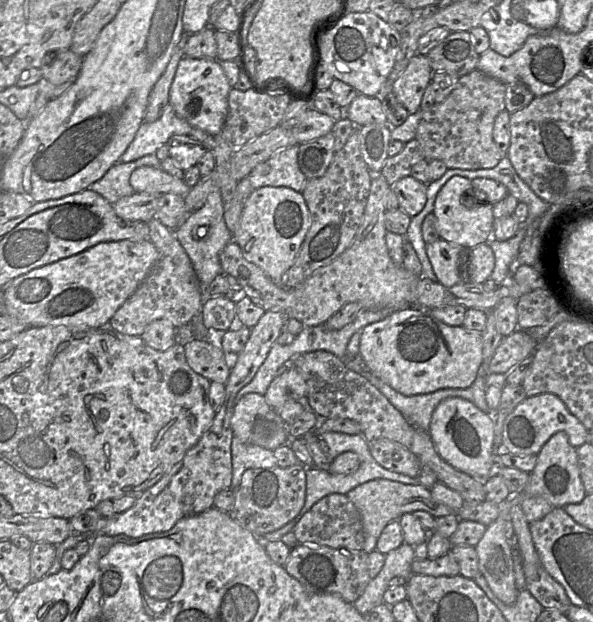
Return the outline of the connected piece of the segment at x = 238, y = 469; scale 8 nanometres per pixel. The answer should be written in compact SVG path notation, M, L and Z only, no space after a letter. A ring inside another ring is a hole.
M233 437L231 443L232 481L230 489L236 489L241 482L244 471L255 468L274 468L277 460L273 451L254 445L251 442L242 442Z

